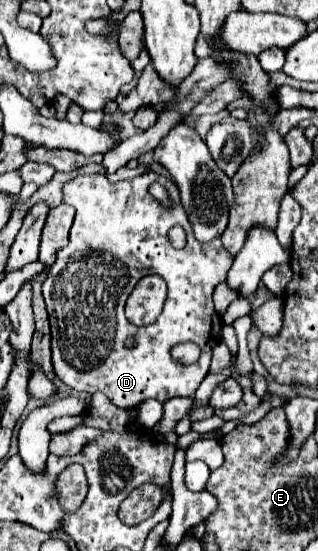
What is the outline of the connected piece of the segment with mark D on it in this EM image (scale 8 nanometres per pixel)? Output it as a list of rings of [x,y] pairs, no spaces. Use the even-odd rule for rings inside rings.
[[[153,170],[119,184],[111,184],[105,174],[77,176],[63,186],[63,202],[75,206],[77,214],[71,226],[69,244],[57,252],[57,260],[47,270],[47,278],[43,282],[43,298],[51,322],[51,348],[57,378],[79,392],[103,392],[115,406],[123,410],[147,398],[167,402],[175,396],[195,394],[201,380],[207,376],[207,370],[201,370],[201,360],[211,362],[211,346],[221,340],[223,322],[217,318],[211,294],[219,282],[225,282],[227,270],[233,264],[233,258],[223,248],[221,240],[217,238],[211,244],[201,244],[195,240],[187,214],[179,202],[179,190],[171,180],[155,174]],[[151,182],[159,182],[167,188],[167,194],[173,202],[169,208],[147,192]],[[177,224],[187,232],[187,246],[183,250],[175,250],[167,236],[167,232]],[[145,274],[159,274],[167,282],[169,294],[165,300],[165,310],[157,322],[147,328],[137,328],[127,322],[123,308],[125,300],[129,298],[129,290],[133,290],[133,286]],[[129,338],[135,340],[133,346],[125,346],[125,340]],[[179,342],[195,342],[201,348],[201,358],[193,366],[181,366],[171,358],[169,350]]]

